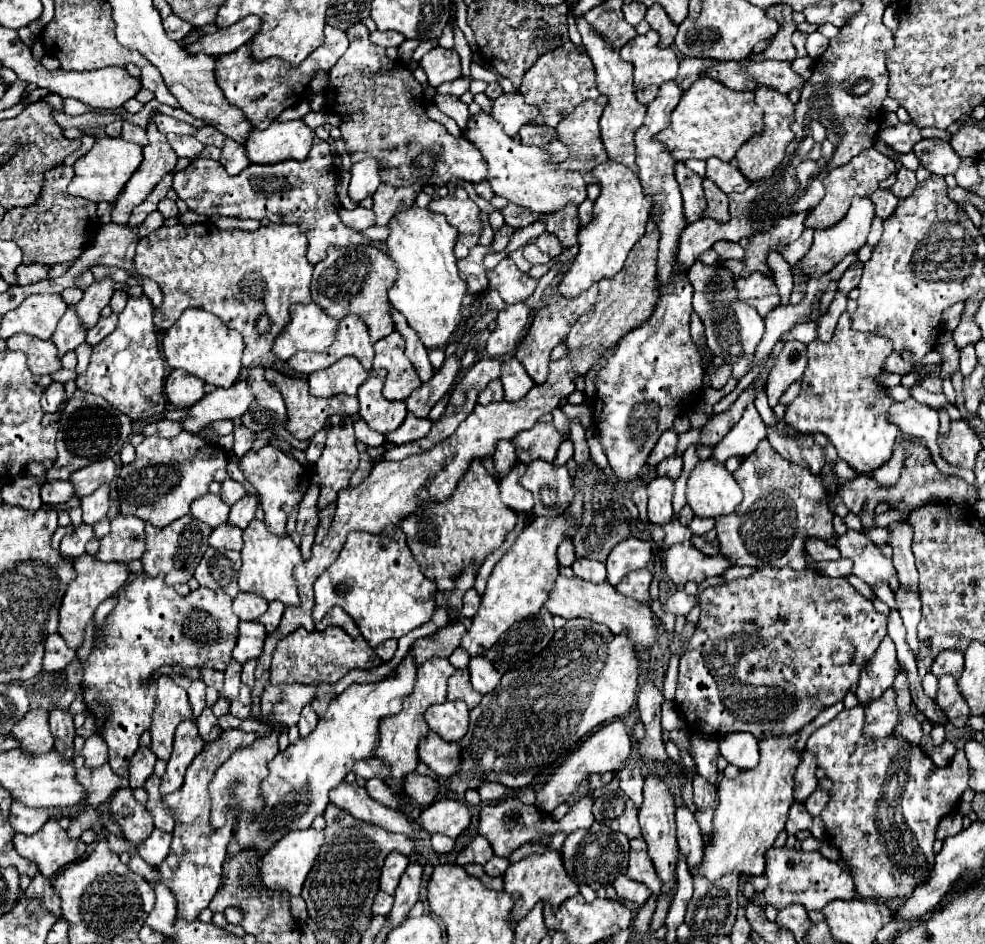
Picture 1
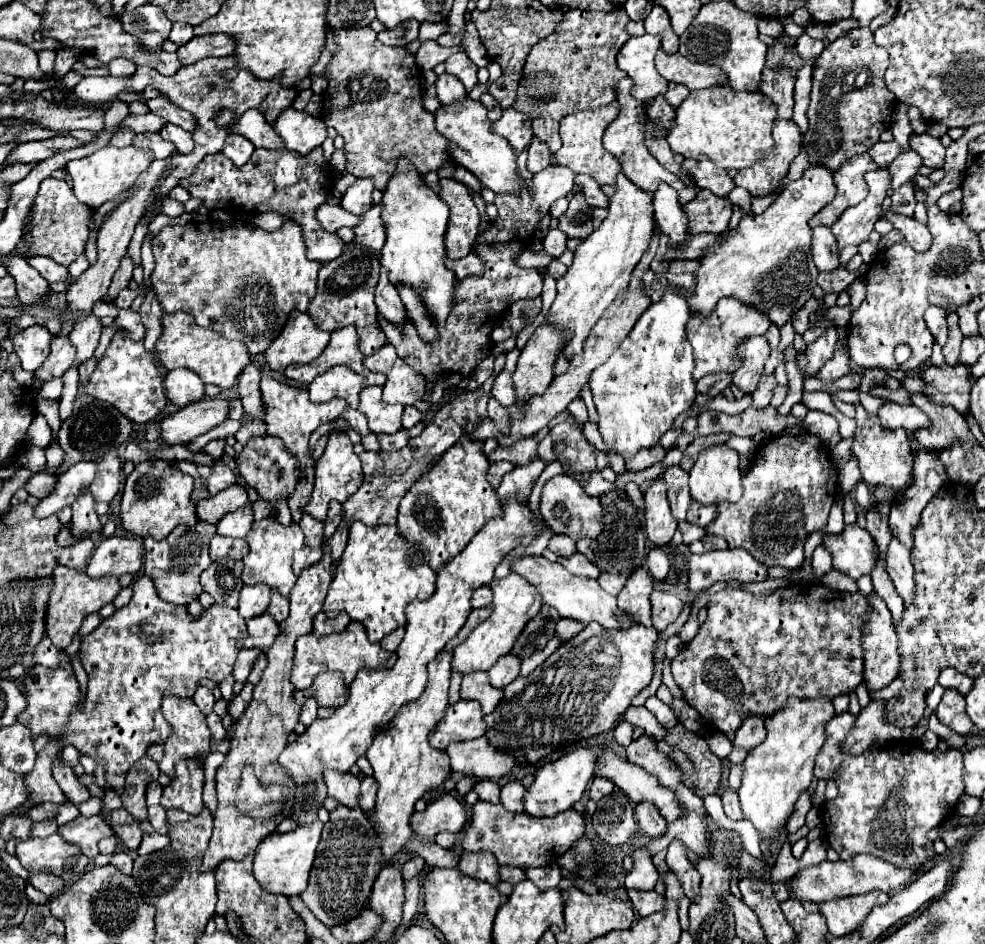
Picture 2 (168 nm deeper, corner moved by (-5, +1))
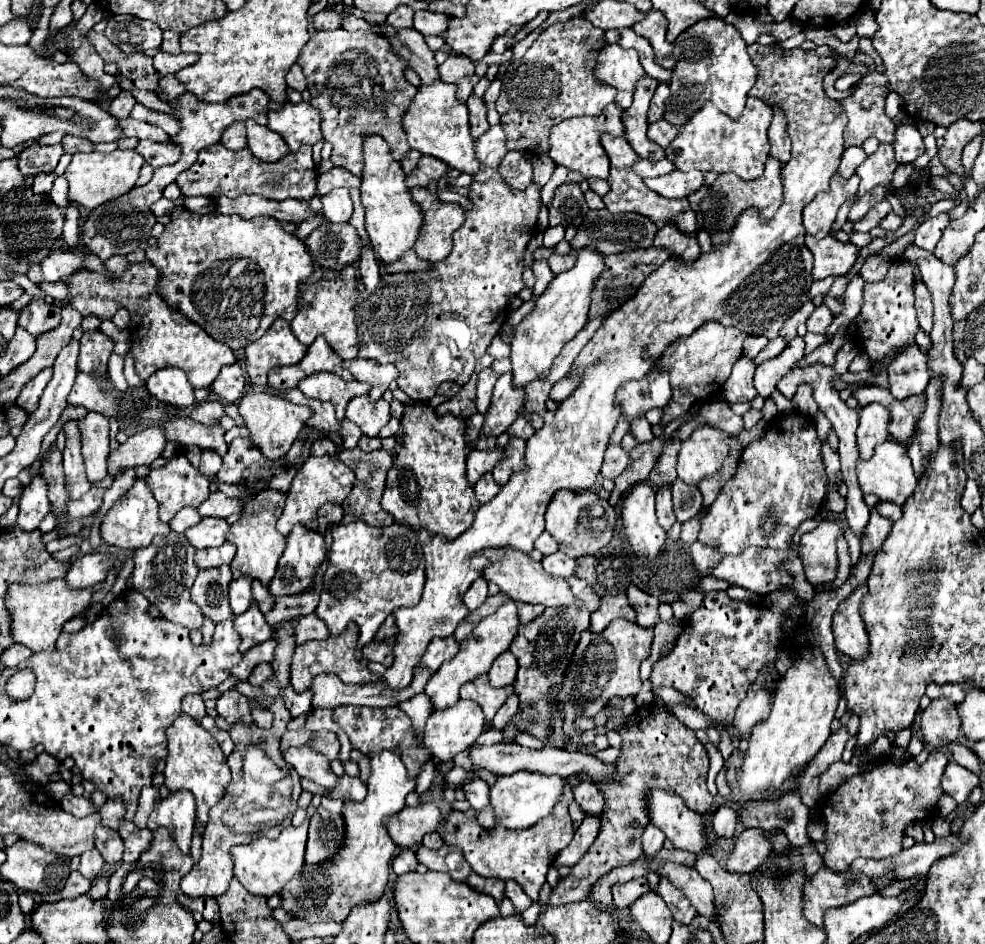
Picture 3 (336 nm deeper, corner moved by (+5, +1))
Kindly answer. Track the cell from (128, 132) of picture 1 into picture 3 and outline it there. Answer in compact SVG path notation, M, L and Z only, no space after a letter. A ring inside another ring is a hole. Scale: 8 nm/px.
M141 140L135 148L147 164L153 168L161 168L165 164L175 164L181 156L181 148L175 142L151 142L151 140Z

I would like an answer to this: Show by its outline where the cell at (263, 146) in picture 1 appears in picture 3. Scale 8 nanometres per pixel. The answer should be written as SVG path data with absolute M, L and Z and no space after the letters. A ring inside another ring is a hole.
M285 102L281 110L269 112L267 126L283 136L291 152L297 152L301 144L313 146L319 140L323 140L321 112L313 108L309 102L299 102L299 104Z

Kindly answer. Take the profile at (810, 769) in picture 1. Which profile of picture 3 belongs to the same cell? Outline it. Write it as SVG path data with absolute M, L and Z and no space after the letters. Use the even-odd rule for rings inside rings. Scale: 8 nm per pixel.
M757 828L743 830L741 836L735 840L735 850L727 858L727 864L725 864L727 872L733 872L733 874L751 874L757 866L765 864L769 854L771 854L771 850L773 850L771 842L769 842L769 834L773 834L773 832L763 832L763 830L757 830Z

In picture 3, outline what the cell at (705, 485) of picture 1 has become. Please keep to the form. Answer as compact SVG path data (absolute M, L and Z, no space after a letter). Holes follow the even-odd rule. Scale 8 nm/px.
M697 426L687 440L681 442L677 474L687 484L699 484L701 478L721 470L729 454L729 434L715 426Z

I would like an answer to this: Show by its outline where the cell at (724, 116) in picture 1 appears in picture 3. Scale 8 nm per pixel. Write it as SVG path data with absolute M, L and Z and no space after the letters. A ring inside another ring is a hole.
M747 98L747 106L743 110L743 120L733 122L729 116L717 110L715 104L705 104L699 112L689 118L685 128L681 128L677 140L665 150L665 156L683 172L699 170L699 172L717 172L727 174L733 172L741 180L755 180L763 174L763 166L769 158L769 138L767 130L773 120L773 108L769 108L763 100Z

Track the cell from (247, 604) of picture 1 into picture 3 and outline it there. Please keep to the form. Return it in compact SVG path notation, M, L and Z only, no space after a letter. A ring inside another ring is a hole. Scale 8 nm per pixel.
M241 576L237 580L231 580L229 584L229 604L231 604L231 610L233 614L243 614L249 604L251 604L251 582L253 578L249 576Z

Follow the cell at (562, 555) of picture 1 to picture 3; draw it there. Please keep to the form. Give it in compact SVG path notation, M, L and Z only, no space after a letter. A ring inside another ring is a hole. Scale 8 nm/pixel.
M543 532L537 540L535 540L535 548L541 552L541 554L553 554L557 552L557 542L549 536L549 532Z

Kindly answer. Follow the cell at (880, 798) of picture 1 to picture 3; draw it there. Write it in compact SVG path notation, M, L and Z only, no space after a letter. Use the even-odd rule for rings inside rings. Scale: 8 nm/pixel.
M931 752L927 762L921 766L913 758L899 764L893 760L881 760L873 770L847 778L823 802L823 818L827 824L827 852L823 856L825 866L843 872L859 856L883 860L901 852L905 826L913 820L935 816L933 810L943 794L941 776L947 762L949 760L943 752Z

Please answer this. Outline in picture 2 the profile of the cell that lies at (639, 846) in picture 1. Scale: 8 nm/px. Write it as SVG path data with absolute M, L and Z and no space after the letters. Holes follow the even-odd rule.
M639 846L633 850L633 868L631 872L627 872L625 876L625 888L635 888L635 890L653 890L657 880L659 880L659 872L649 856L649 852L645 850L645 846Z

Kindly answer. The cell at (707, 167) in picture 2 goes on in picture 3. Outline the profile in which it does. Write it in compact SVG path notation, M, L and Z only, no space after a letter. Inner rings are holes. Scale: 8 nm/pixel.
M673 170L665 176L657 176L657 178L645 178L643 180L645 186L653 192L657 192L659 196L665 198L683 198L693 194L695 190L699 190L703 186L703 172L697 170L689 170L689 172L681 172L681 170Z

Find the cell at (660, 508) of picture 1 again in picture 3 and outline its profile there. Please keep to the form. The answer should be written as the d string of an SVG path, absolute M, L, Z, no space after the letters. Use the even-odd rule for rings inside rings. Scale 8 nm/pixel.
M637 484L631 488L631 492L623 500L621 520L633 554L655 560L667 536L665 530L657 524L653 486Z

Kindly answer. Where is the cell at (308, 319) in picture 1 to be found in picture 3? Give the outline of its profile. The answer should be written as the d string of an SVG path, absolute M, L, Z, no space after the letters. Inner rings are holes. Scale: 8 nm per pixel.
M275 320L261 336L261 340L247 344L245 348L245 362L247 374L253 384L265 388L267 386L267 372L275 366L289 366L297 364L305 356L307 348L293 336L287 320Z

